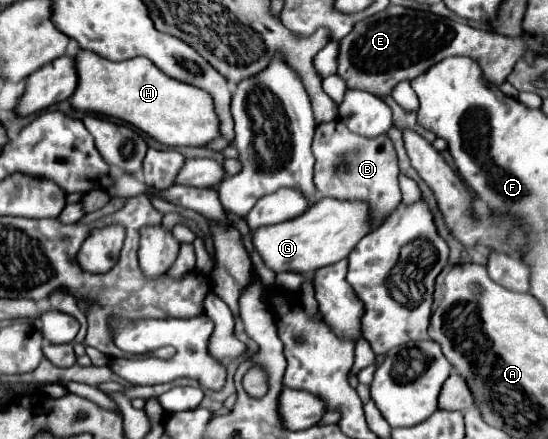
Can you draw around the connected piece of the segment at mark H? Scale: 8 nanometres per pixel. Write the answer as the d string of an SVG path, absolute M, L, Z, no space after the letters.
M84 49L76 57L78 87L72 97L74 109L120 119L168 147L204 147L220 137L220 119L210 93L164 75L150 59L134 57L116 63Z

